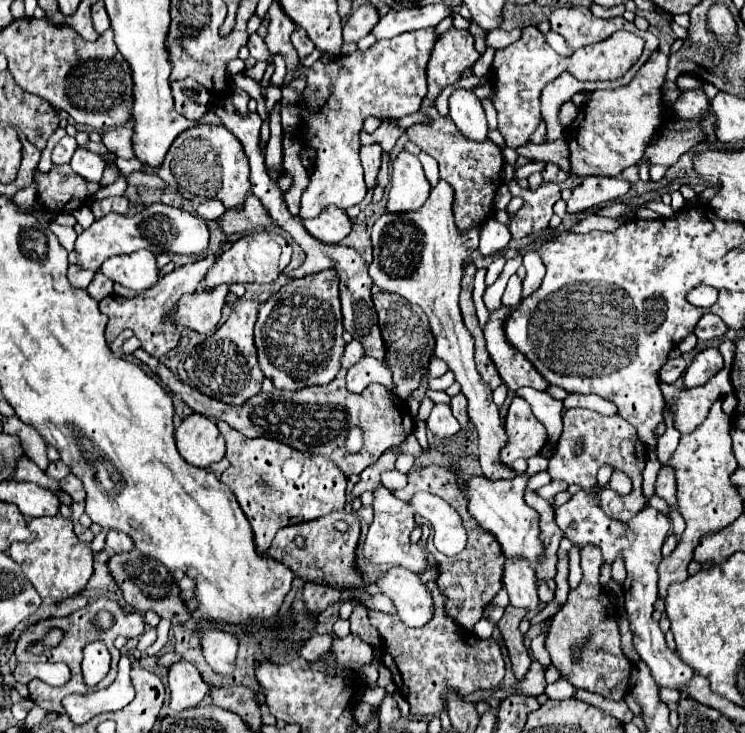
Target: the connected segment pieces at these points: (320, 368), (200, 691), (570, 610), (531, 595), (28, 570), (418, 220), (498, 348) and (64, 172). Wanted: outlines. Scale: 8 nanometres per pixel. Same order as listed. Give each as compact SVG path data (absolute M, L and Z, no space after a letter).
M323 270L323 272L317 272L317 274L309 274L305 278L291 280L289 284L285 284L279 292L275 292L259 308L259 318L257 318L257 324L255 324L255 346L257 346L257 354L259 354L259 366L261 366L263 374L267 378L271 378L273 386L281 388L281 390L299 390L299 388L315 386L315 384L329 384L335 378L335 374L339 372L339 368L341 368L341 352L345 350L345 342L343 342L341 334L343 334L343 316L341 316L341 302L339 302L339 276L337 276L337 272Z
M175 662L169 666L169 690L169 706L175 712L197 706L209 694L207 682L191 662Z
M587 544L581 550L581 570L583 580L577 588L569 592L567 602L553 616L551 630L545 640L545 648L551 656L553 666L573 684L589 692L601 694L609 700L623 700L629 692L631 662L621 652L619 628L617 628L617 608L611 604L607 590L599 584L601 552Z
M507 560L503 574L505 590L509 592L509 602L517 608L537 610L539 596L535 590L535 568L527 560Z
M43 516L29 520L29 530L37 534L37 538L29 544L13 542L9 548L9 556L23 568L23 574L31 580L41 598L51 598L53 602L63 602L75 594L79 594L91 574L93 574L93 552L87 544L79 542L73 532L73 522L69 518Z
M439 180L431 190L429 200L417 212L385 212L377 218L371 232L373 262L369 264L369 276L373 284L385 292L395 292L421 306L429 318L431 332L435 336L435 356L445 360L455 374L455 382L461 384L461 394L469 402L469 418L479 432L479 464L483 476L489 480L511 480L515 472L499 462L499 450L505 444L505 430L499 418L499 408L491 400L491 388L481 380L475 368L475 340L463 324L459 310L459 292L463 266L473 250L479 246L479 228L461 236L455 228L453 214L453 188L449 182Z
M501 306L501 310L497 312L491 312L489 324L483 328L487 340L487 352L509 390L517 390L521 386L545 390L549 384L543 380L543 376L533 368L533 364L521 352L511 348L509 342L505 340L503 322L509 316L509 312L511 310L505 306Z
M69 164L53 166L49 174L35 170L33 180L37 184L37 200L39 196L45 198L41 206L57 212L79 210L85 204L85 200L99 190L99 184L83 180L79 174L71 170Z

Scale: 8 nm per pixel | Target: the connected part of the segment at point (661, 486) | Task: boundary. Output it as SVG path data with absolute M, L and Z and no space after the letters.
M663 466L657 474L657 484L655 484L655 492L657 496L661 496L669 506L675 506L677 508L677 486L675 486L675 476L673 476L673 468L669 466Z

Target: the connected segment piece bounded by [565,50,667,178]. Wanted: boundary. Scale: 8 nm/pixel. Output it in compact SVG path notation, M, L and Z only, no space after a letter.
M657 50L653 56L641 66L641 70L635 74L635 78L617 90L599 90L591 94L591 100L579 110L577 118L573 120L571 128L567 128L567 144L569 144L569 162L571 162L571 172L579 176L619 176L627 166L633 166L641 160L645 146L653 140L657 130L663 126L663 108L665 100L661 94L663 82L665 82L665 72L667 72L667 56Z

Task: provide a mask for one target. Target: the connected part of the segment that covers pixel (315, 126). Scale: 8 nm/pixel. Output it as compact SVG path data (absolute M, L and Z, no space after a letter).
M423 28L415 32L405 32L401 36L395 36L391 40L379 40L369 50L353 52L349 56L337 56L329 64L315 62L309 70L301 66L297 72L299 76L307 76L307 88L301 96L301 126L295 132L297 138L317 150L315 170L309 178L309 186L305 188L301 196L301 210L299 218L313 218L323 212L323 208L335 204L337 208L349 208L359 204L365 194L365 180L363 180L363 168L359 162L359 132L363 128L363 120L369 116L375 118L403 118L407 114L415 114L421 106L423 96L427 94L427 62L429 56L441 36L435 32L435 28Z

